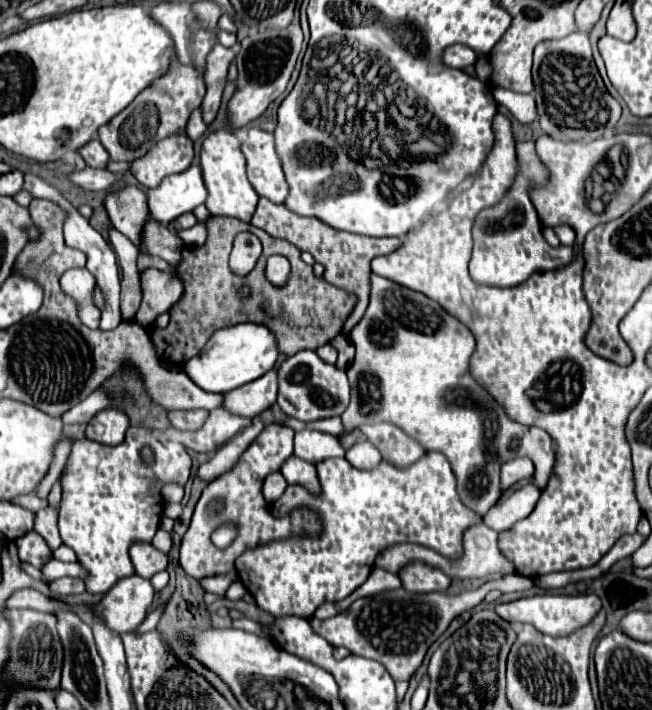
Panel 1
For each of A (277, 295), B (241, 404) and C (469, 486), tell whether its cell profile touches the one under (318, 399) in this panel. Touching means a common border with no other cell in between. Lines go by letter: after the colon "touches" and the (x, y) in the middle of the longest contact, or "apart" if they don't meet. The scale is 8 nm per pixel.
A: touches (301, 351)
B: touches (277, 386)
C: touches (350, 392)

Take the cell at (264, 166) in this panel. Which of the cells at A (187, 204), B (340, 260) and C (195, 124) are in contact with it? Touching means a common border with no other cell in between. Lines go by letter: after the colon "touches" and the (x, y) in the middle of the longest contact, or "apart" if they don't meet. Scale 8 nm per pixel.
A: apart
B: touches (271, 201)
C: apart

